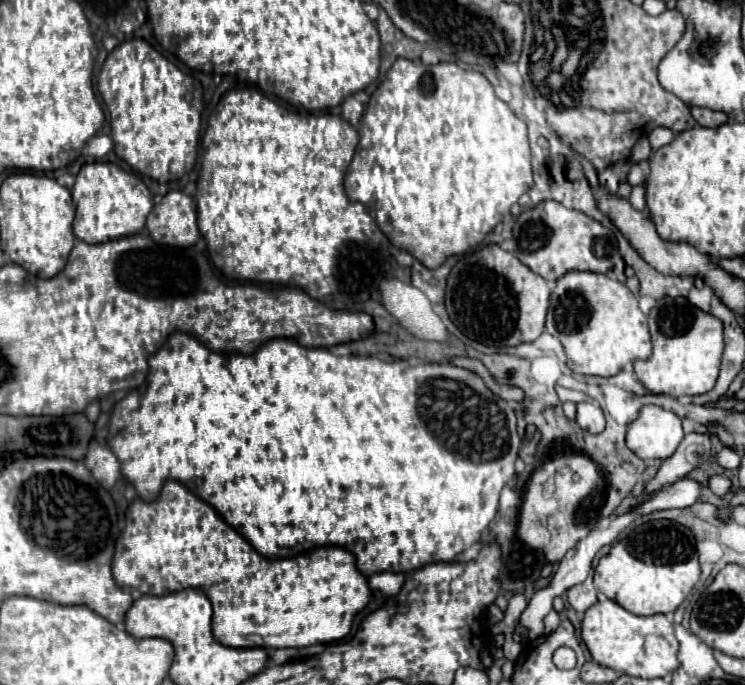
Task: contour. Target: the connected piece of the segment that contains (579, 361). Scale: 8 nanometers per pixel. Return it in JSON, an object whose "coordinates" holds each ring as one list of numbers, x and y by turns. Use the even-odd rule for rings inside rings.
{"coordinates":[[565,273,557,279,547,313,547,331,565,347,569,369,581,375,611,377,625,363,651,355,647,317,641,313,637,297,625,283,601,273]]}

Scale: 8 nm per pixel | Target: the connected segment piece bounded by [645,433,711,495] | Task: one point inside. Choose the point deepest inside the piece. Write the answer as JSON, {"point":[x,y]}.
{"point":[694,450]}

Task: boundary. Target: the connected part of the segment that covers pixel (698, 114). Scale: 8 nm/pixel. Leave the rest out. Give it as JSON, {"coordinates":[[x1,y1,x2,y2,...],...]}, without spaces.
{"coordinates":[[693,107,691,109,691,115,693,119,701,125,701,127,719,127,723,125,729,117,725,113,719,113,719,111,711,111,707,107]]}

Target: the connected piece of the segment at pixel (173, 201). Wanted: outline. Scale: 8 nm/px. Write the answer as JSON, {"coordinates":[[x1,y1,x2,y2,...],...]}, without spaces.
{"coordinates":[[169,191,147,217,147,229,159,245,191,247,201,235,197,229,197,205,181,191]]}

